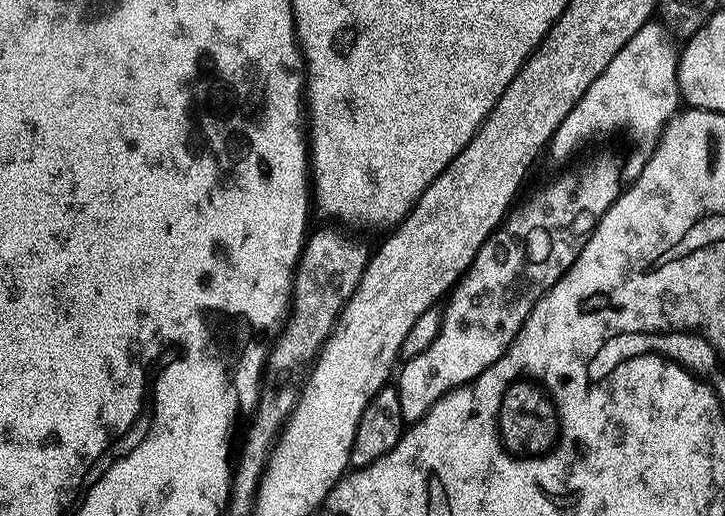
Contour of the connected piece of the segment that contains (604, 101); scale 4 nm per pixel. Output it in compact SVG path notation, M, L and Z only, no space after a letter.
M650 22L642 30L638 30L629 44L610 62L610 66L586 90L582 102L562 122L552 139L550 152L556 156L572 156L579 148L587 146L598 136L608 136L611 132L628 132L628 140L632 143L632 153L628 161L623 161L625 181L637 180L646 170L650 158L660 145L660 135L664 126L676 117L682 108L680 95L680 52L678 44L671 32L663 23Z

